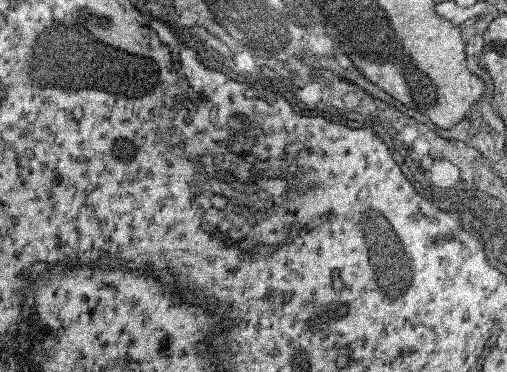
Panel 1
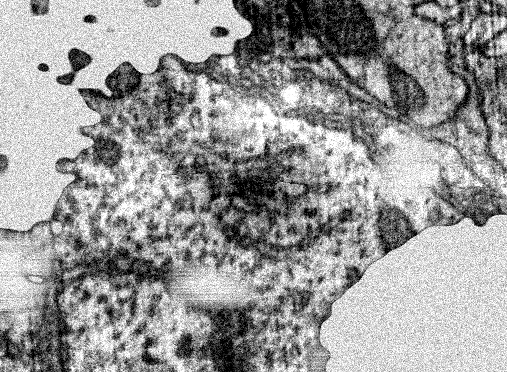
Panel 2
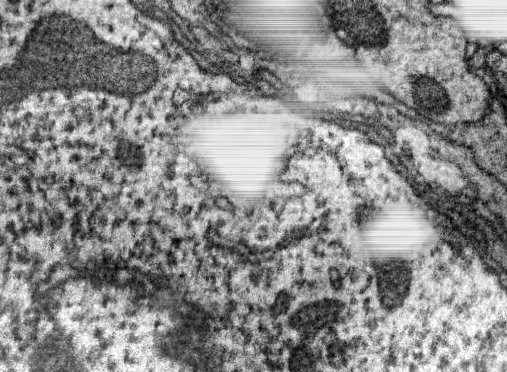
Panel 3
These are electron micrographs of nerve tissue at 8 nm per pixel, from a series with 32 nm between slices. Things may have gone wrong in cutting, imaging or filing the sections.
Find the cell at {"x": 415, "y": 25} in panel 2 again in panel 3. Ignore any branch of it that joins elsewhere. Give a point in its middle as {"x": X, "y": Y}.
{"x": 421, "y": 59}

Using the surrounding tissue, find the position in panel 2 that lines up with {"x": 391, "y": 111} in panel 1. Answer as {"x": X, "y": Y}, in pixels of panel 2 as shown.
{"x": 373, "y": 111}

